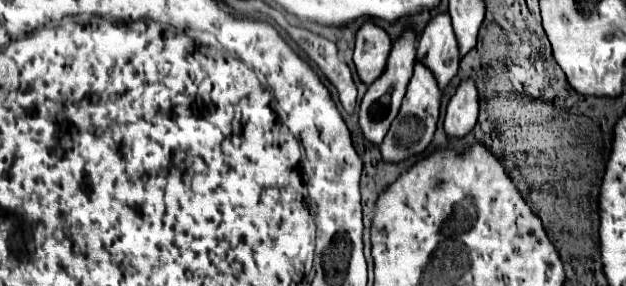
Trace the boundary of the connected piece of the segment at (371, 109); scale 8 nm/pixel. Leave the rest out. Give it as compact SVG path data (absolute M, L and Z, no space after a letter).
M405 31L401 35L401 39L393 45L391 49L391 55L389 55L389 61L387 61L387 67L383 71L383 75L369 85L367 93L363 95L361 99L361 107L359 107L359 127L361 127L361 133L363 137L373 143L373 145L379 145L385 137L385 133L389 131L389 125L391 121L395 119L399 107L401 107L401 101L403 101L403 95L407 91L407 83L413 75L413 67L415 67L415 33L413 31Z

